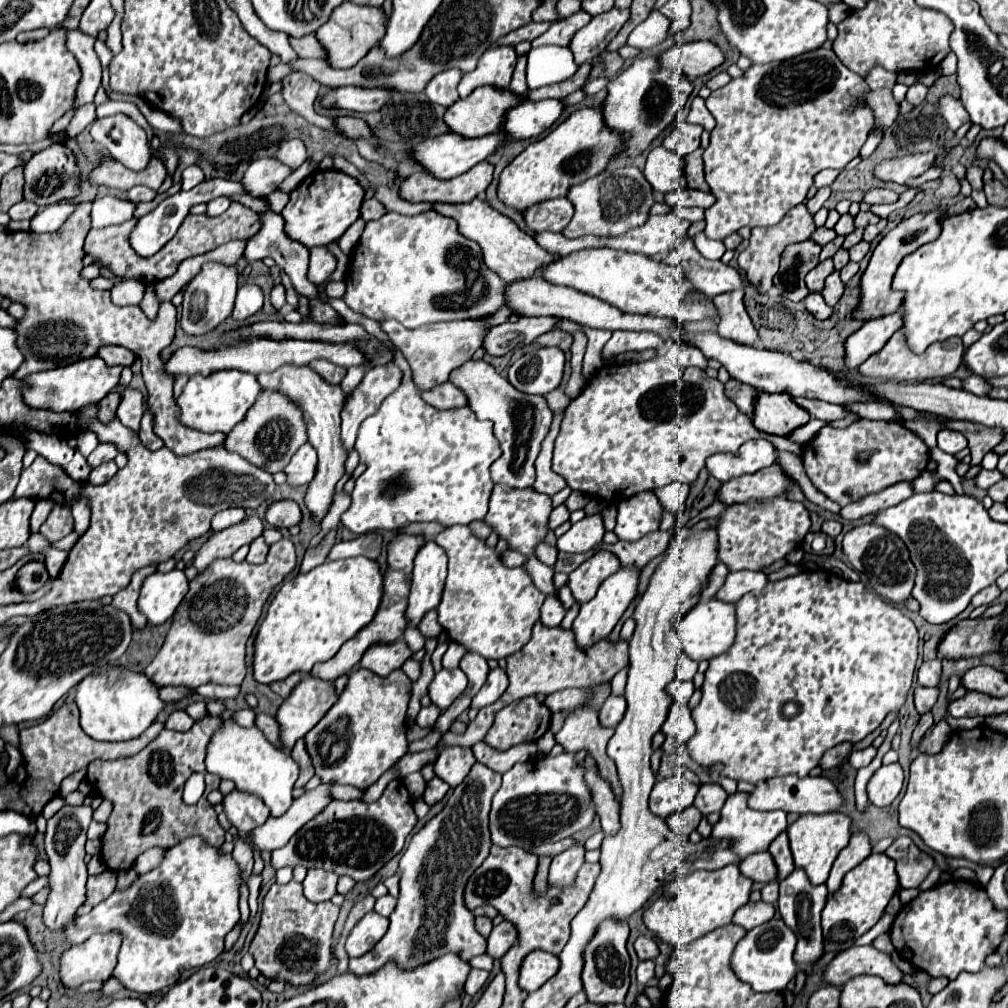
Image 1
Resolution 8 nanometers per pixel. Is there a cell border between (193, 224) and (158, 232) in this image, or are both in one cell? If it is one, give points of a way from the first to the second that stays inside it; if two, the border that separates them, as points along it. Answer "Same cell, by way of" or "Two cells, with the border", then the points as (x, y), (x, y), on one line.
Two cells, with the border (149, 258), (153, 257), (158, 251), (161, 251), (162, 247), (174, 235), (177, 235), (180, 225), (182, 225), (184, 219), (189, 214)

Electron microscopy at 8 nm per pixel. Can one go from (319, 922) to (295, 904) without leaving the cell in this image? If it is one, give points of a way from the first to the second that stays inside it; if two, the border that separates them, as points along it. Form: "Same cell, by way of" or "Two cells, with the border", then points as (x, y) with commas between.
Same cell, by way of (306, 915)

